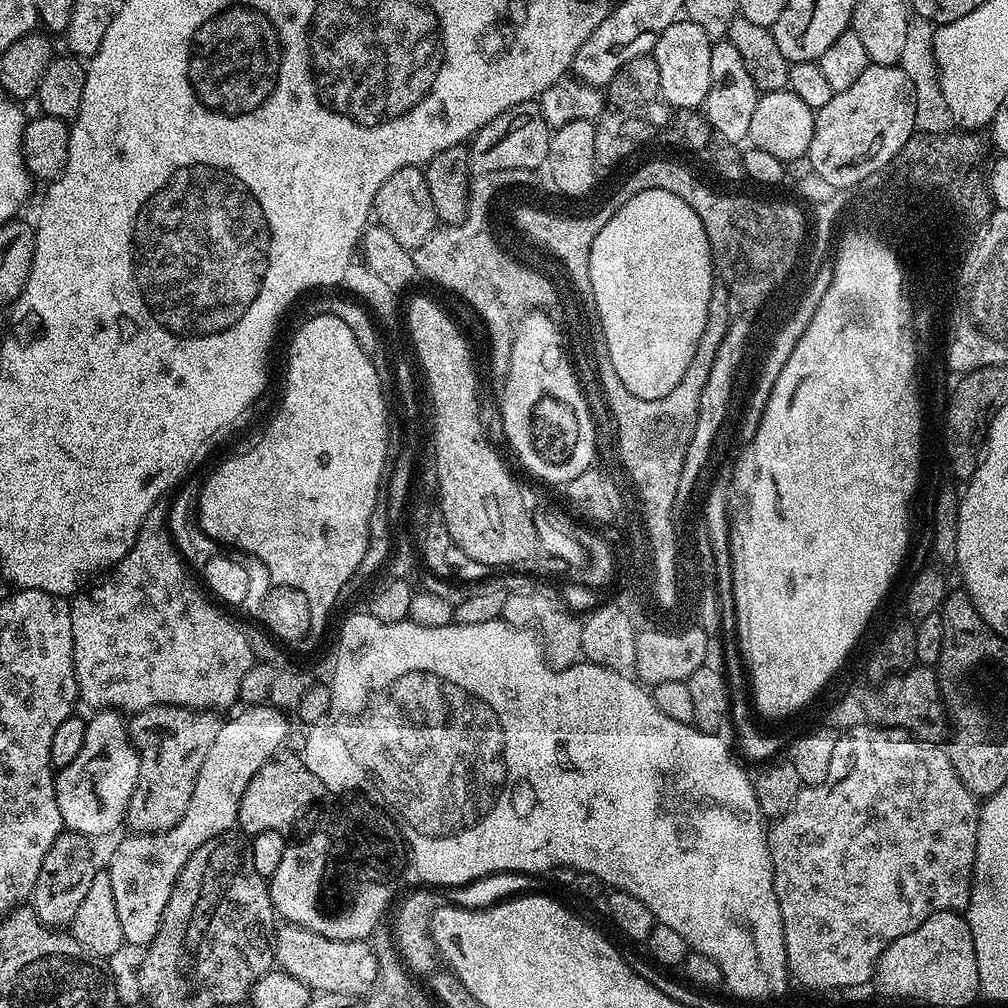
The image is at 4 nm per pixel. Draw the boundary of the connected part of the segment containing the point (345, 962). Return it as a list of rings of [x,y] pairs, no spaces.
[[[281,923],[274,937],[274,960],[279,971],[298,978],[313,993],[350,994],[357,998],[372,991],[380,967],[371,943],[363,940],[335,940],[314,934],[297,924]]]

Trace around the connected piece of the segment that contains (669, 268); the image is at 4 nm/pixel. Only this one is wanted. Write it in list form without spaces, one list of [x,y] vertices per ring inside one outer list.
[[[642,190],[642,194],[634,194],[621,208],[598,230],[598,238],[594,238],[594,246],[590,246],[590,286],[594,286],[594,310],[600,316],[600,328],[604,331],[602,342],[608,347],[608,357],[614,366],[614,374],[634,394],[643,400],[662,398],[682,382],[682,374],[686,374],[686,366],[690,366],[690,358],[694,358],[694,350],[698,346],[698,338],[702,338],[702,330],[706,330],[706,310],[710,306],[710,294],[714,283],[713,245],[708,243],[708,235],[702,226],[702,218],[678,194],[670,194],[670,190]]]

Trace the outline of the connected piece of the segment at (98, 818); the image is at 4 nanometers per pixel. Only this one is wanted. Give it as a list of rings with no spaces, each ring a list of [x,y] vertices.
[[[101,709],[92,715],[86,722],[82,750],[74,762],[57,771],[54,782],[65,827],[71,832],[96,838],[112,833],[125,823],[130,798],[140,777],[140,756],[121,713]]]

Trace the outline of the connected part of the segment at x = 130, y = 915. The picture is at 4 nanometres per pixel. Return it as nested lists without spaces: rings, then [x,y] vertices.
[[[209,751],[202,762],[202,770],[198,770],[198,782],[194,782],[194,794],[190,794],[190,806],[186,806],[182,822],[165,832],[128,834],[125,840],[117,842],[106,871],[110,890],[114,890],[114,907],[118,910],[125,945],[147,946],[151,943],[162,926],[166,902],[170,902],[176,879],[182,874],[190,854],[194,854],[202,842],[210,842],[210,838],[237,827],[242,794],[246,794],[250,778],[268,762],[264,756],[224,756]]]

